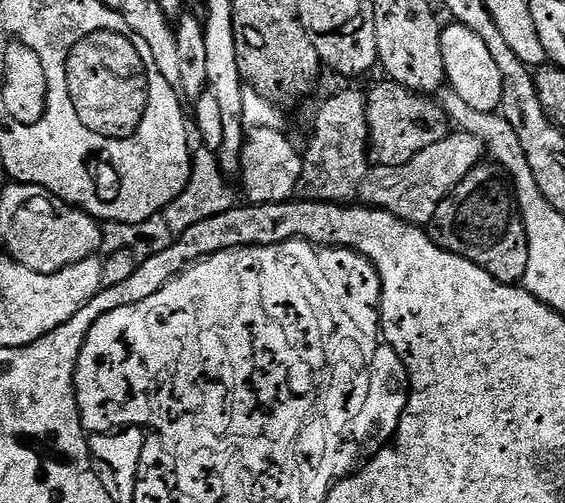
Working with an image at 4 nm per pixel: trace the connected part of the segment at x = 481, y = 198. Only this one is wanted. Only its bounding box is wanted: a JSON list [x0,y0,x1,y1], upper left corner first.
[431,161,527,284]

